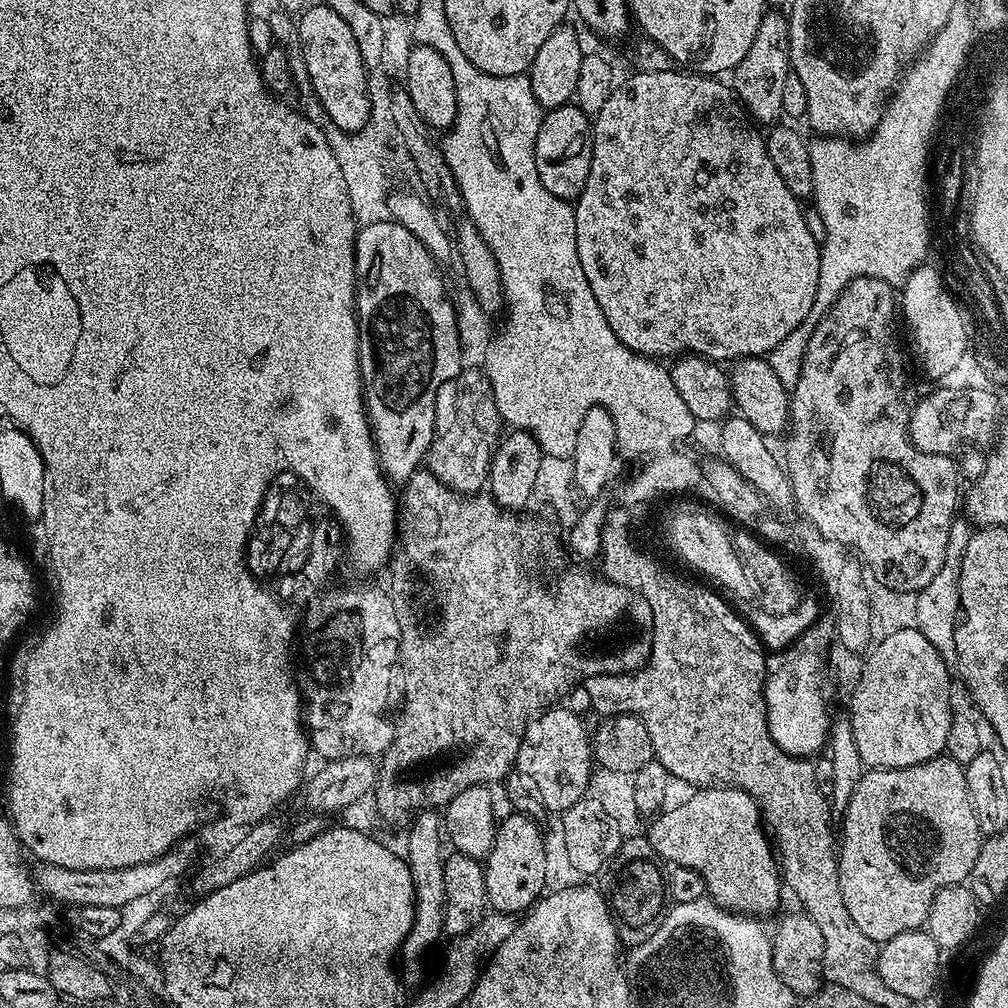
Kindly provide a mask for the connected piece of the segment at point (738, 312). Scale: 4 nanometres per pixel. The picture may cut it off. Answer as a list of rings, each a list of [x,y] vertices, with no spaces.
[[[691,70],[633,71],[631,75],[617,83],[610,98],[606,98],[606,106],[602,106],[602,110],[592,120],[590,174],[586,178],[586,186],[582,186],[582,194],[574,202],[578,262],[582,262],[582,274],[586,274],[590,290],[594,290],[594,302],[598,302],[602,314],[606,314],[606,322],[610,322],[610,330],[614,330],[618,342],[639,356],[676,358],[688,353],[713,362],[735,362],[748,356],[767,357],[803,320],[812,316],[820,273],[817,233],[816,236],[812,233],[800,209],[801,201],[790,192],[781,174],[778,174],[777,167],[771,162],[765,137],[759,132],[761,129],[753,123],[744,105],[736,99],[735,91],[725,81],[725,85],[720,81],[723,79]]]

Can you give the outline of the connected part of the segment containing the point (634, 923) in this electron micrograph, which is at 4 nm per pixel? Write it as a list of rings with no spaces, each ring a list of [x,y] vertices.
[[[641,834],[636,837],[621,839],[618,854],[606,869],[608,888],[603,889],[604,899],[607,900],[608,907],[612,909],[612,921],[616,924],[616,933],[620,936],[621,945],[627,946],[629,949],[634,949],[642,942],[646,942],[646,938],[650,938],[650,934],[654,934],[654,930],[658,930],[658,926],[664,921],[669,894],[666,872],[660,867],[662,867],[660,855],[656,853],[654,846],[650,846],[647,835]]]

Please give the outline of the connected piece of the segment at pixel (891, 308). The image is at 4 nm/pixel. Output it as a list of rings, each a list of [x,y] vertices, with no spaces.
[[[860,276],[844,287],[840,299],[819,317],[818,323],[812,329],[812,337],[806,346],[806,354],[802,362],[802,374],[798,374],[796,387],[790,392],[790,431],[787,433],[788,445],[782,453],[786,465],[788,480],[792,484],[795,507],[813,524],[812,528],[826,539],[833,540],[845,547],[855,549],[863,558],[871,577],[884,583],[890,590],[898,592],[917,593],[926,586],[938,570],[942,570],[942,562],[946,558],[946,538],[950,538],[950,526],[957,519],[956,499],[961,499],[961,473],[958,464],[952,456],[942,454],[926,454],[912,442],[908,423],[912,417],[913,397],[908,397],[908,360],[904,357],[904,348],[896,337],[896,320],[898,324],[898,296],[893,285],[885,280]]]

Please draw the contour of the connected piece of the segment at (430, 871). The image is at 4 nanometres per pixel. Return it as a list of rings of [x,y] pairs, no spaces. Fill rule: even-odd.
[[[432,810],[421,811],[411,825],[408,836],[406,859],[411,870],[412,885],[415,888],[415,918],[411,929],[401,944],[400,963],[402,962],[402,980],[410,992],[417,991],[422,985],[426,950],[444,931],[445,918],[445,874],[440,836],[442,840],[442,822],[439,815]],[[413,827],[413,828],[412,828]]]

